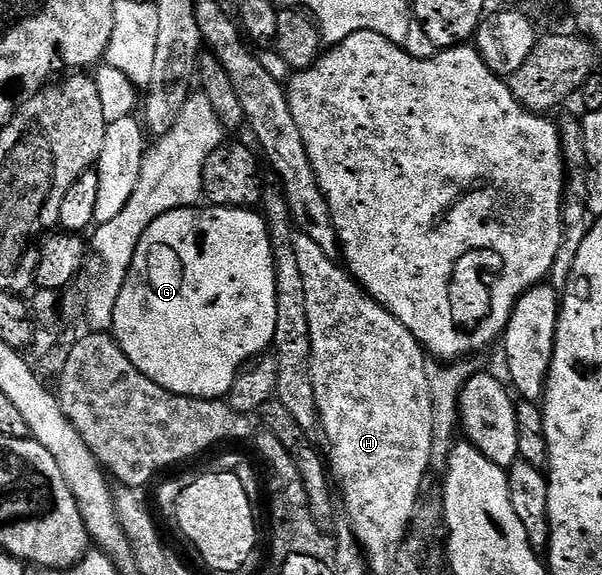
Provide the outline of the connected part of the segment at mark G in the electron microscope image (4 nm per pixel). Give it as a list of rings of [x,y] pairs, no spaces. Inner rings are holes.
[[[217,205],[201,208],[190,207],[164,213],[159,215],[159,219],[155,219],[155,223],[151,223],[151,227],[147,227],[147,231],[143,231],[129,273],[119,291],[119,299],[115,303],[111,333],[118,347],[126,353],[127,359],[134,364],[134,367],[147,379],[165,388],[167,392],[177,396],[221,399],[228,394],[231,383],[235,383],[238,373],[254,359],[262,356],[273,343],[277,318],[273,240],[269,237],[269,227],[265,224],[264,216],[252,208],[229,208]]]

